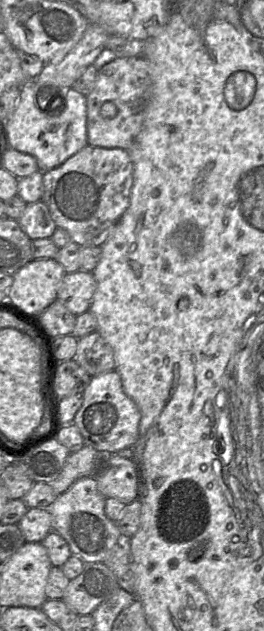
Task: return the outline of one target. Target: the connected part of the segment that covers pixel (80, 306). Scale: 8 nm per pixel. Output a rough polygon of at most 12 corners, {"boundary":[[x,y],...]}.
{"boundary":[[92,272],[64,275],[57,299],[78,316],[89,310]]}

